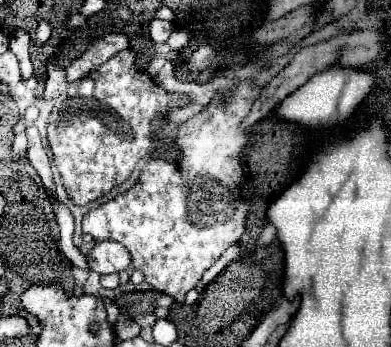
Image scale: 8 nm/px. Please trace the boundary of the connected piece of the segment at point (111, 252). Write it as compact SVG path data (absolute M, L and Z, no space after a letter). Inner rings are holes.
M99 242L91 248L87 254L89 268L95 270L97 274L111 274L111 272L123 272L131 264L131 256L127 248L121 242Z

